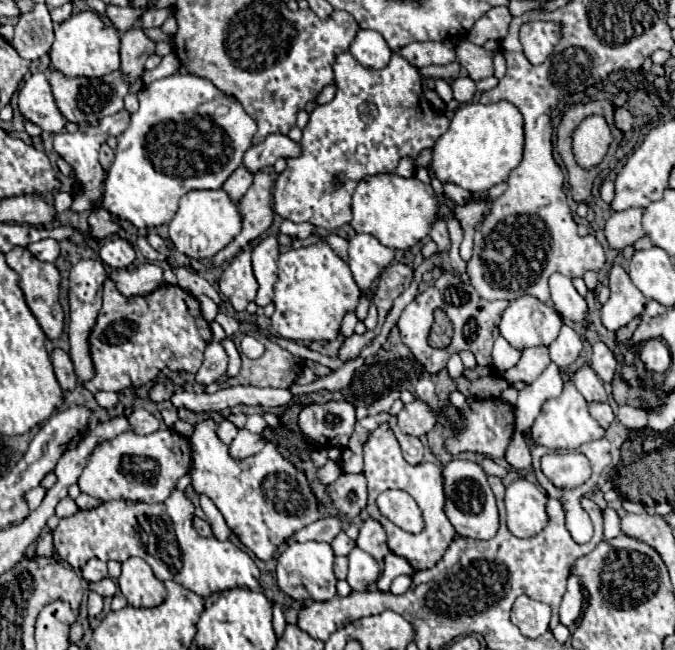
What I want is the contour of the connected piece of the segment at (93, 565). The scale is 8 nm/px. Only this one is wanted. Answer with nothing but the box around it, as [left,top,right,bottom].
[82,559,108,581]

